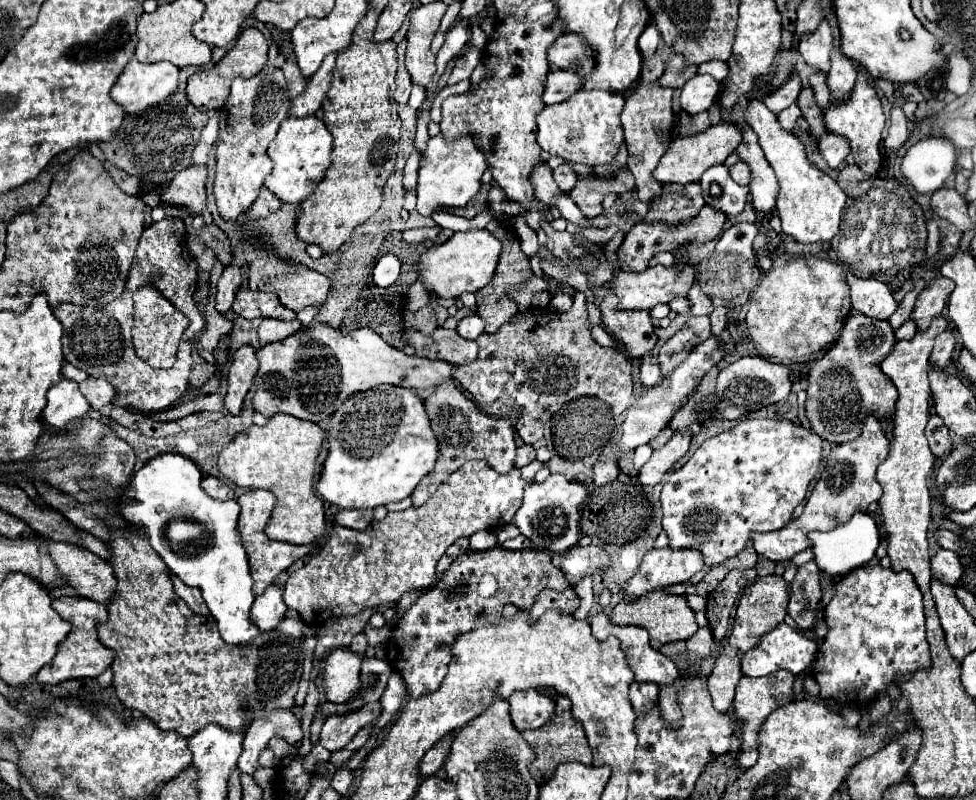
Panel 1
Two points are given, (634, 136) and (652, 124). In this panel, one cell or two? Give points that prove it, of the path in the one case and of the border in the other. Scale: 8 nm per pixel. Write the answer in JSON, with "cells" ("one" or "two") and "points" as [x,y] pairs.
{"cells":"one","points":[[647,136]]}

